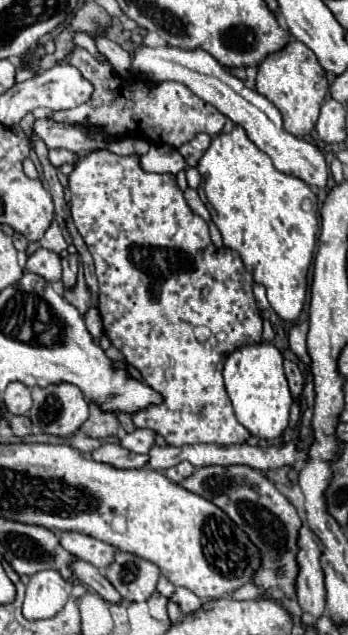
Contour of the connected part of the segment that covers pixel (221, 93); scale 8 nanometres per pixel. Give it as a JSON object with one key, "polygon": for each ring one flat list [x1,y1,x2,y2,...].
{"polygon":[[136,48,134,50,134,74,140,80,146,82,166,82,166,80,174,80,180,82,184,86,188,86,196,96,200,96,204,102,216,106,224,116,228,116,234,124,242,126,248,134,248,138,262,150,266,152,276,170,296,176,302,182,306,182,308,186,316,186,316,188,326,188,328,184,328,166,326,160,322,156,322,152,302,140,296,138,288,132,284,132,282,128,282,116,280,110,266,100,266,96,260,96,256,90,250,90,244,86,242,80,234,78,232,74,228,74,224,70,222,64,218,64,218,60,214,60,208,52,204,50,180,50,180,48]]}

